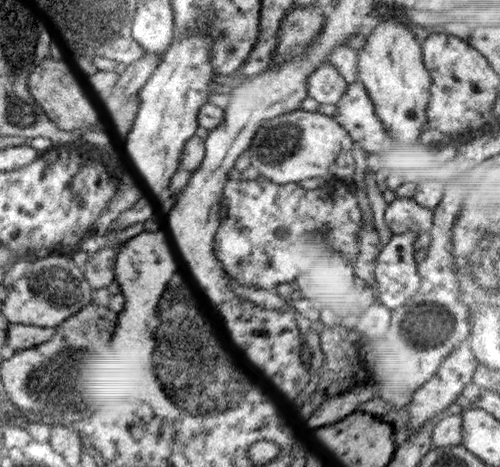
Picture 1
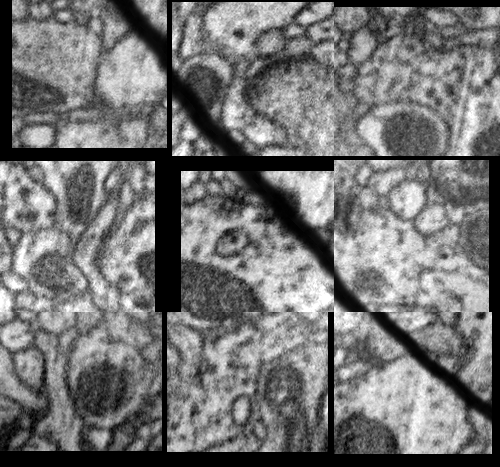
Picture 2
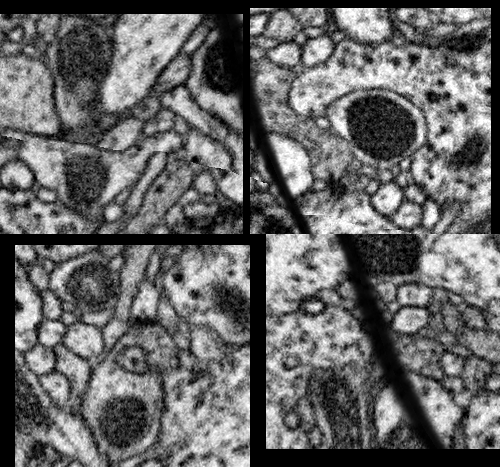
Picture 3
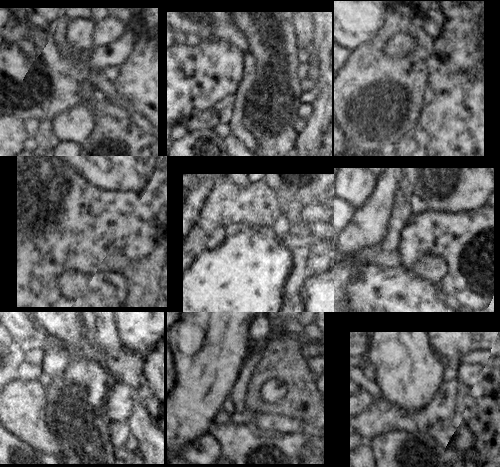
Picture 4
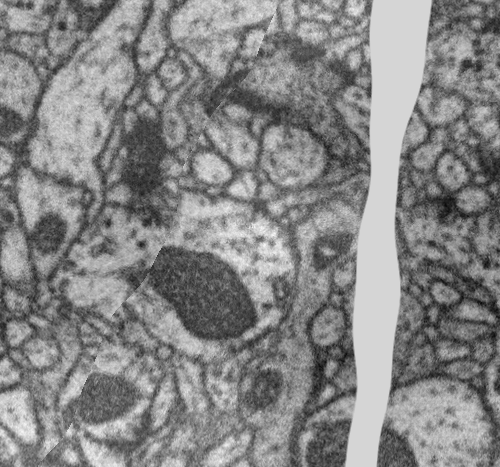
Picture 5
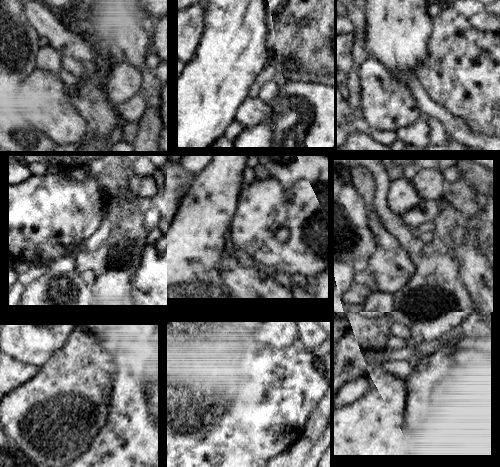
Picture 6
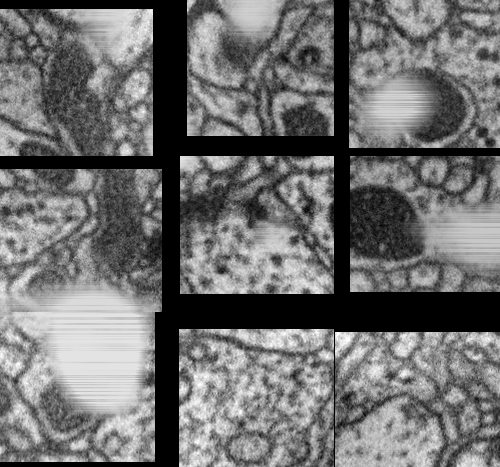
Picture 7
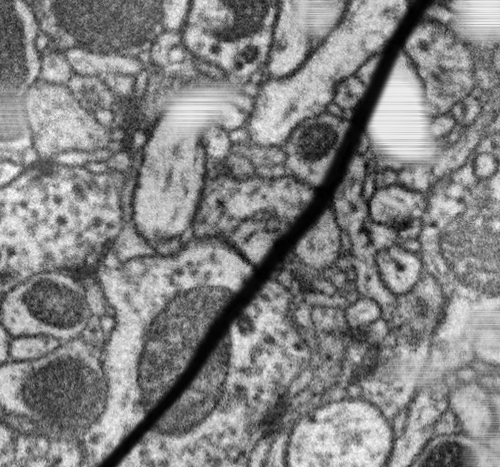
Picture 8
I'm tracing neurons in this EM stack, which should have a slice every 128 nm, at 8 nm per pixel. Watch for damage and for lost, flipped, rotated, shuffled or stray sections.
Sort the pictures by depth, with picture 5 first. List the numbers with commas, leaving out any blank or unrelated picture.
5, 2, 3, 7, 4, 6, 1, 8

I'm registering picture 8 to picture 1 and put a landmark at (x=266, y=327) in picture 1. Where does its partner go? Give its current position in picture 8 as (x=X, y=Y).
(x=261, y=305)

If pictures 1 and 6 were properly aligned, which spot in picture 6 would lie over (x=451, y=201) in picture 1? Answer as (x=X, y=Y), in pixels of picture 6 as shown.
(x=446, y=187)

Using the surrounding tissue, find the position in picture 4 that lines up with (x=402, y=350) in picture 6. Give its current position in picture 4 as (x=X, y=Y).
(x=274, y=223)

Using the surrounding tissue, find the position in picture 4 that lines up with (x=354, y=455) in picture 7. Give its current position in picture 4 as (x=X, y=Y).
(x=211, y=282)

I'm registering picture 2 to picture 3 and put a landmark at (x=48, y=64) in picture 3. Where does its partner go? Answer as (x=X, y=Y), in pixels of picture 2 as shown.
(x=87, y=31)

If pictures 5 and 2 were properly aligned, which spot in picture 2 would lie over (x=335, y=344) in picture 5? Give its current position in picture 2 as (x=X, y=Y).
(x=357, y=328)

